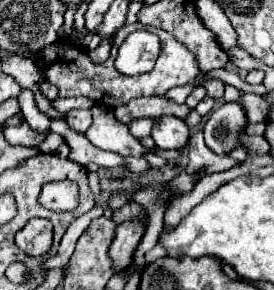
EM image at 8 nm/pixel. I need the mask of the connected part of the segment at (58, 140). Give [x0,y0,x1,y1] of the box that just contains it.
[38,133,64,153]

